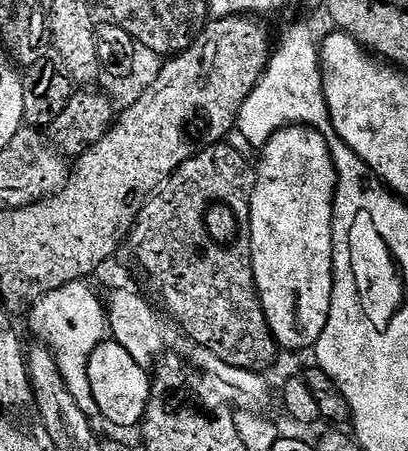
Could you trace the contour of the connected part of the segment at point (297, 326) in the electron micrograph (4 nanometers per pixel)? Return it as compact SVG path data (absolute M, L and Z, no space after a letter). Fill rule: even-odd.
M286 126L277 131L261 147L255 185L249 191L251 267L265 318L284 351L310 351L329 320L335 279L333 212L339 175L327 137L313 126Z

